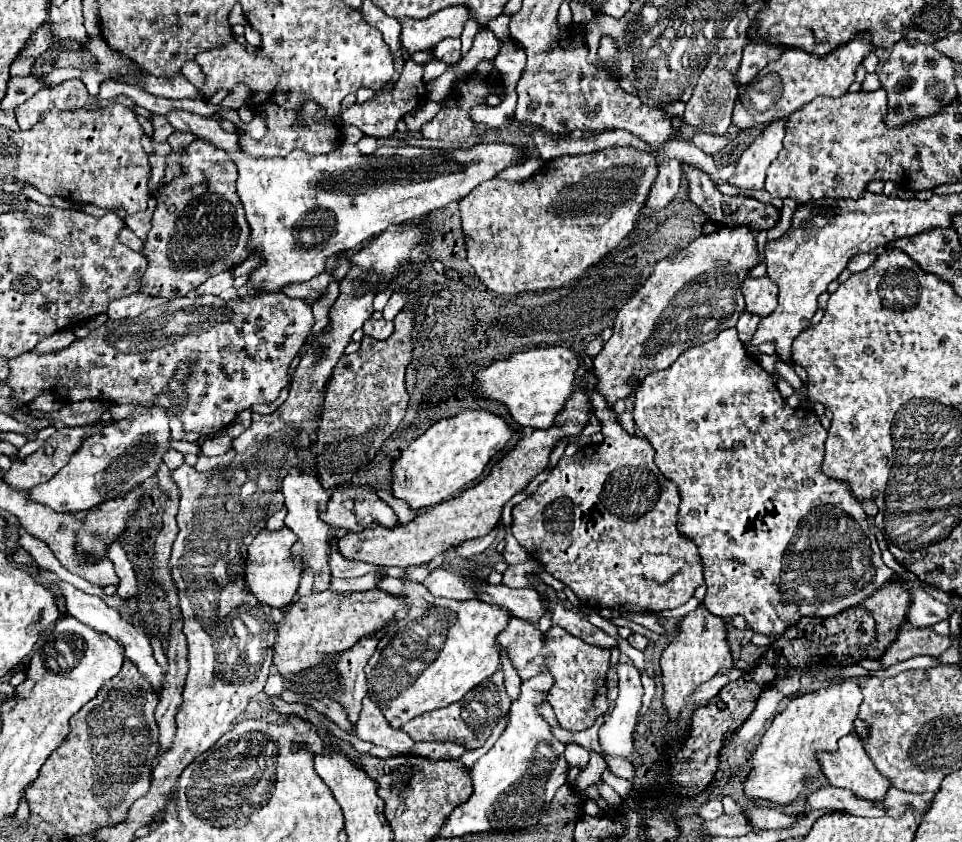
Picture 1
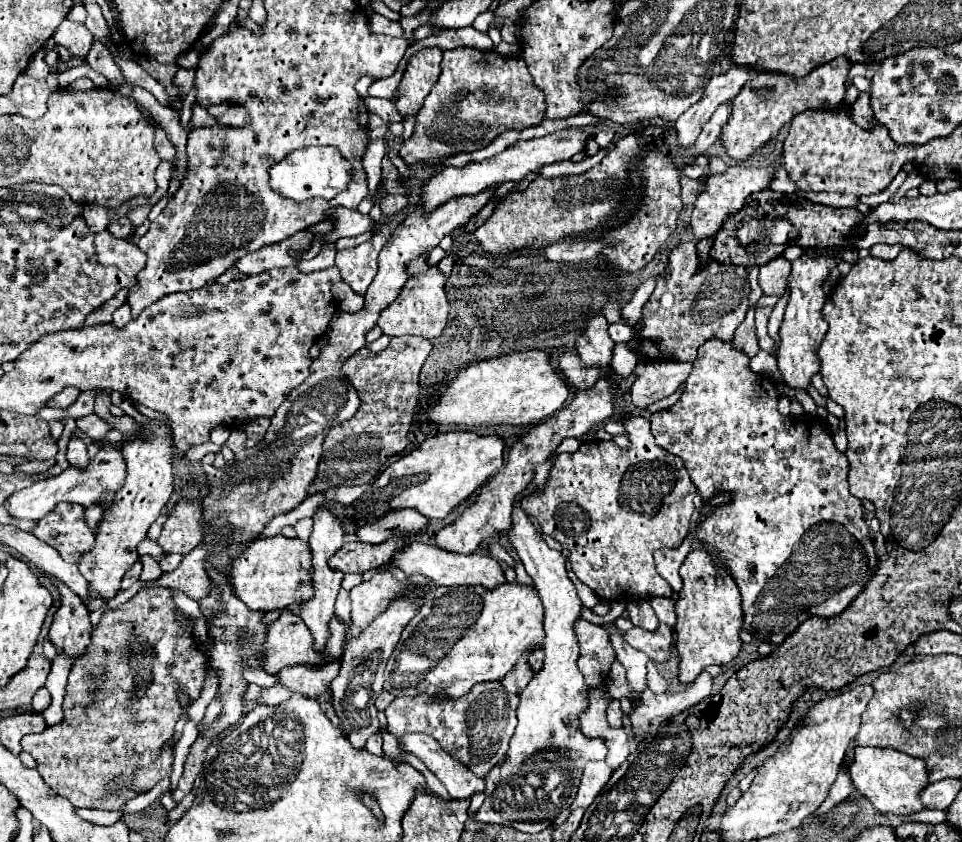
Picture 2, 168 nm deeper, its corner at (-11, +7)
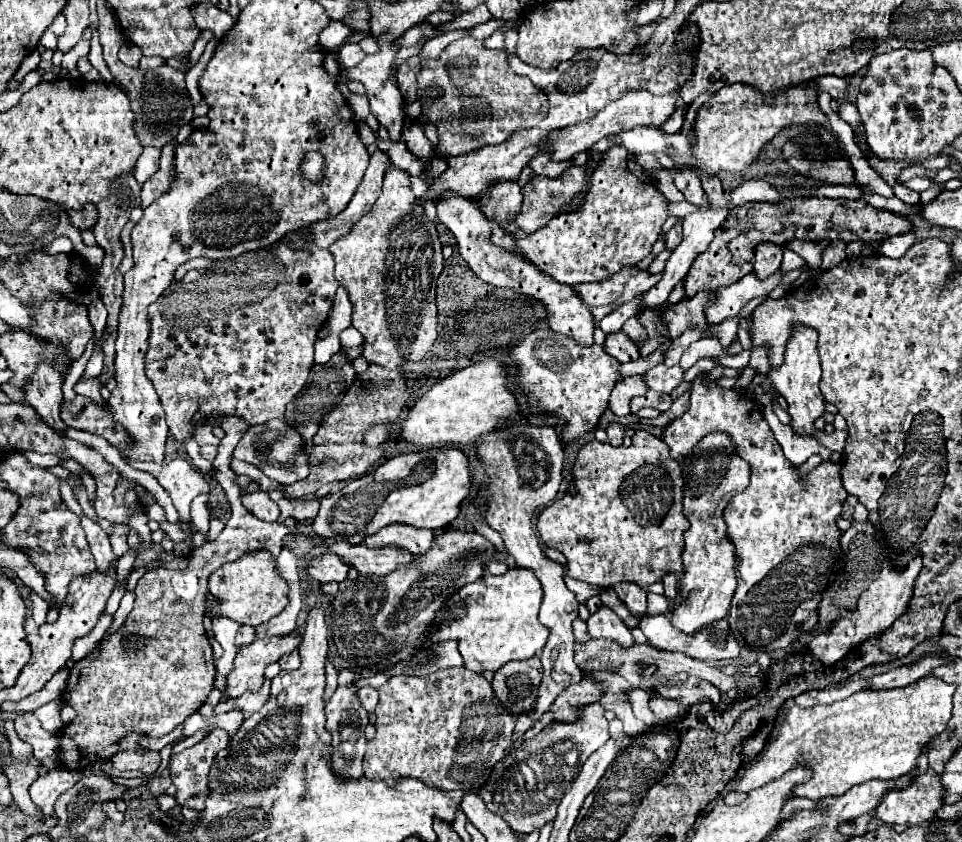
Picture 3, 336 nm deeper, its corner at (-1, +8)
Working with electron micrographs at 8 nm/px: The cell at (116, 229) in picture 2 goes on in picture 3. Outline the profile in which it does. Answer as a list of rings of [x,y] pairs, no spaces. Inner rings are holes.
[[[86,204],[82,212],[68,210],[68,214],[70,214],[72,224],[80,230],[90,230],[98,222],[98,210],[96,210],[96,206],[90,206],[90,204]]]

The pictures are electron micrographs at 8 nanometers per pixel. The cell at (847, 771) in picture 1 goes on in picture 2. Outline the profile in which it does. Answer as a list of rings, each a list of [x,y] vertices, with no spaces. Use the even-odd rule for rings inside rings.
[[[856,747],[854,763],[848,765],[854,787],[882,813],[882,815],[912,815],[924,807],[920,791],[930,783],[926,763],[918,757],[910,757],[892,749],[878,747]]]

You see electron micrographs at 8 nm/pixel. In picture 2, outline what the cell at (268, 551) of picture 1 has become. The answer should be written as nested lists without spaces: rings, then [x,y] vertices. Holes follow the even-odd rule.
[[[284,535],[256,539],[242,555],[232,561],[230,569],[234,595],[252,611],[280,611],[312,599],[312,553],[308,543]]]

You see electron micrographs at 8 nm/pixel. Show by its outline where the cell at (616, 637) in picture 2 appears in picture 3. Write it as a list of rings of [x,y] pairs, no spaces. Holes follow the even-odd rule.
[[[602,606],[596,614],[588,618],[588,632],[592,638],[610,638],[622,648],[630,648],[634,644],[630,630],[608,606]]]

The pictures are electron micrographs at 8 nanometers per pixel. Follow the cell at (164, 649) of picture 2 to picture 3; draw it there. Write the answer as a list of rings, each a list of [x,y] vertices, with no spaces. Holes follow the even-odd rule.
[[[226,416],[220,426],[226,432],[226,436],[222,438],[222,442],[218,446],[218,454],[212,464],[218,470],[216,480],[224,488],[228,502],[232,506],[232,516],[216,540],[206,542],[202,548],[190,552],[186,568],[182,568],[182,570],[162,570],[162,568],[148,570],[138,580],[136,604],[134,604],[132,612],[128,614],[128,618],[124,620],[124,624],[116,632],[104,634],[100,644],[86,658],[74,662],[74,666],[70,668],[70,678],[68,678],[68,684],[62,692],[62,696],[64,696],[64,702],[76,710],[76,718],[58,732],[58,744],[60,744],[58,760],[60,760],[60,766],[66,770],[80,772],[94,762],[108,760],[114,754],[126,752],[126,750],[146,752],[138,744],[140,738],[144,738],[144,736],[160,738],[160,736],[172,732],[178,724],[182,724],[194,710],[198,710],[206,702],[210,690],[214,688],[214,676],[216,676],[212,646],[210,646],[208,636],[202,626],[202,616],[206,610],[208,576],[222,564],[234,562],[238,556],[242,556],[244,552],[250,552],[250,550],[266,548],[274,554],[274,558],[278,558],[278,554],[280,554],[282,540],[288,534],[288,528],[280,522],[262,522],[262,520],[254,518],[242,506],[240,488],[234,482],[236,474],[228,466],[230,458],[232,458],[232,450],[236,448],[246,426],[250,426],[250,424],[244,418]]]

